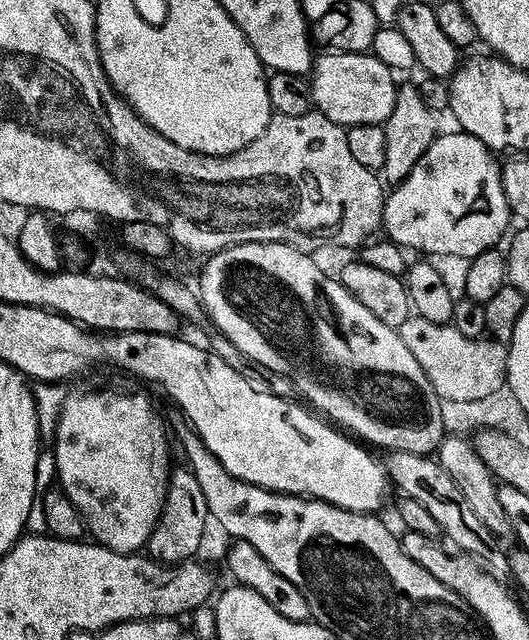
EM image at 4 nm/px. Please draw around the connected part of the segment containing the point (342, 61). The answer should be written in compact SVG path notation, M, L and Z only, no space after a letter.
M326 51L315 60L308 77L310 99L313 108L332 123L343 127L362 124L382 125L392 115L396 103L395 74L374 57L370 51L364 53L340 53Z

